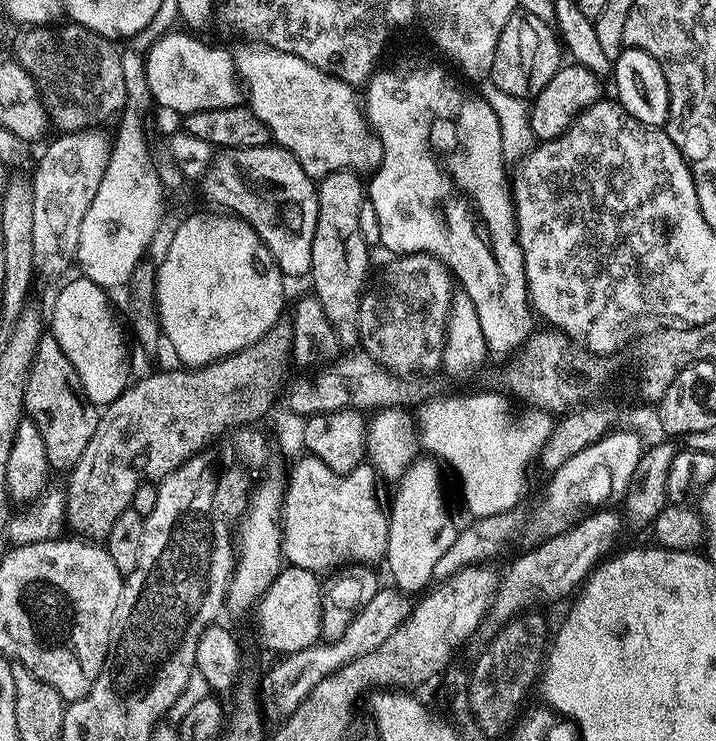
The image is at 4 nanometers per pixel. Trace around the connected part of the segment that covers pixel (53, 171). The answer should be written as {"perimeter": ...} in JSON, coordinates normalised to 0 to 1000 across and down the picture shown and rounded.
{"perimeter":[[[123,170],[115,177],[95,178],[84,184],[56,211],[56,223],[50,227],[50,238],[43,239],[47,256],[47,351],[57,366],[64,364],[70,371],[78,372],[102,359],[112,335],[112,320],[116,310],[116,294],[131,269],[131,262],[141,250],[149,220],[154,219],[158,190],[151,189],[138,171]]]}

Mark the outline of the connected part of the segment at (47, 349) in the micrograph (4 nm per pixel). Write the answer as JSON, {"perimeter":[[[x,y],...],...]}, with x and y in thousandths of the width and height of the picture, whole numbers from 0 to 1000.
{"perimeter":[[[71,451],[61,452],[53,462],[53,472],[47,478],[34,528],[34,555],[38,565],[45,567],[47,575],[53,575],[59,596],[64,596],[68,633],[101,633],[109,618],[115,618],[115,607],[120,607],[126,590],[137,575],[140,556],[117,534],[109,501]]]}

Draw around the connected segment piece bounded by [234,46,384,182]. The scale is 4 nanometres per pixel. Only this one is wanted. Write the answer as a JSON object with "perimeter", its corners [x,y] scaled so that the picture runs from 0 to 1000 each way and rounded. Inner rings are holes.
{"perimeter":[[[367,62],[341,63],[346,65],[328,66],[327,74],[331,99],[344,115],[345,139],[358,158],[373,169],[378,188],[406,205],[430,238],[446,246],[462,232],[518,235],[529,227],[536,198],[515,166],[504,131],[497,131],[499,120],[493,115],[462,103],[444,89],[433,89],[433,84],[411,73]]]}

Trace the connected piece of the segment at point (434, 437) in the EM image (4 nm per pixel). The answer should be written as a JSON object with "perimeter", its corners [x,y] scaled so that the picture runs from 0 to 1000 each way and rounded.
{"perimeter":[[[673,529],[628,534],[617,543],[588,541],[580,552],[581,561],[578,556],[582,582],[589,586],[588,598],[592,596],[602,614],[634,632],[656,696],[666,700],[715,690],[730,676],[737,637],[756,617],[777,574],[767,556],[743,551],[723,557],[712,552],[714,538],[705,534]]]}

